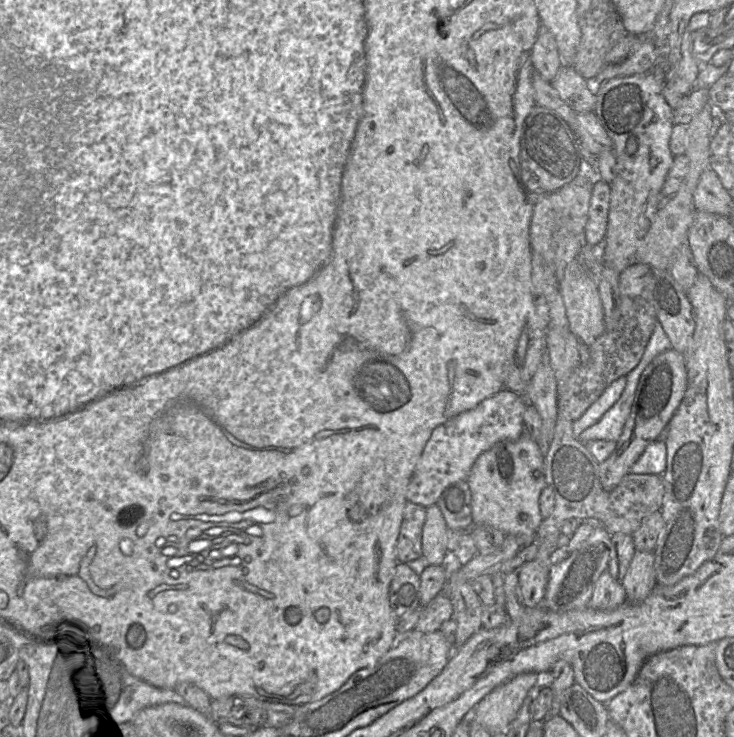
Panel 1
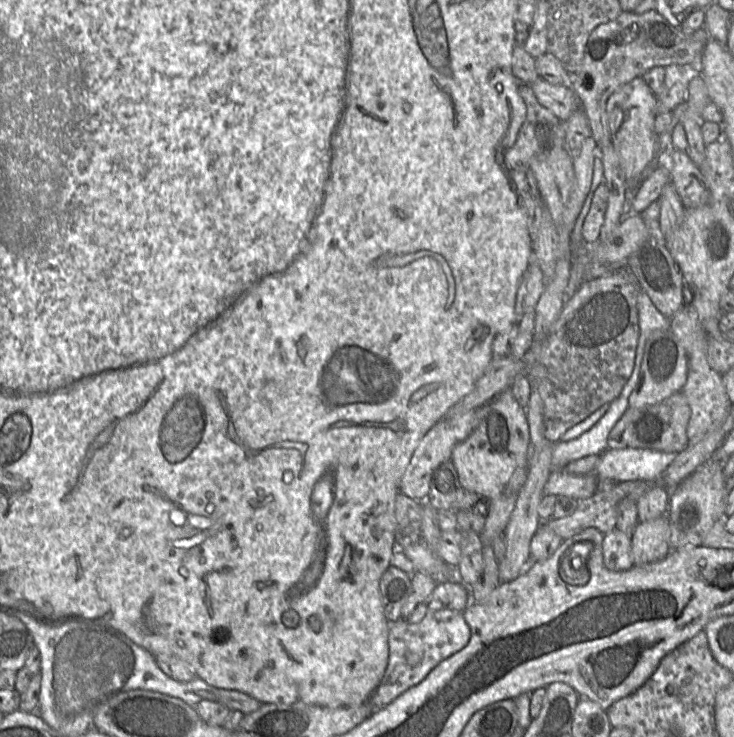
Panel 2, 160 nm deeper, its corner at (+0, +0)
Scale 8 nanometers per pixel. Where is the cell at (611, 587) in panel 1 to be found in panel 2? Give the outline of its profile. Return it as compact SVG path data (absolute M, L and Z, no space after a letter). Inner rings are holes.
M614 528L604 536L603 561L612 571L626 571L633 563L631 553L631 536Z

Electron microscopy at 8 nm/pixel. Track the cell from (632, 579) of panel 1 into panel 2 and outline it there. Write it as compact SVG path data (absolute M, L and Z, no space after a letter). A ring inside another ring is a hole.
M667 515L638 522L631 536L634 565L653 563L664 559L670 551Z

